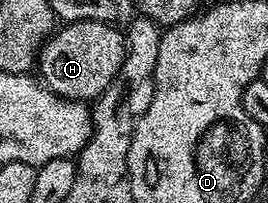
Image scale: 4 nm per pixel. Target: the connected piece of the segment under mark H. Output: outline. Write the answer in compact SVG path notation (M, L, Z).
M73 20L57 27L40 47L38 76L44 87L67 100L92 102L105 95L124 64L126 36L116 26L102 20Z

